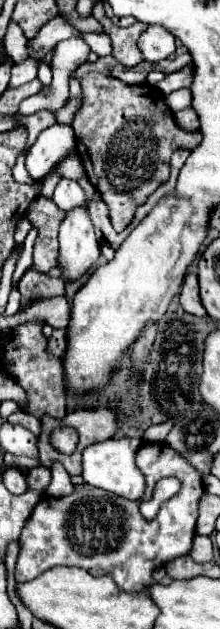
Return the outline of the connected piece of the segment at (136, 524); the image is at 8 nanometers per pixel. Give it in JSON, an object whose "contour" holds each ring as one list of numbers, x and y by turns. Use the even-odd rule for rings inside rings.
{"contour":[[144,442,136,452,136,466,146,478,146,492,140,500,128,500,90,484,74,486,74,492,62,498,44,496,32,510,20,534,16,582,32,580,52,566,78,566,94,576,96,572,110,574,124,592,140,592,150,586,156,568,166,566,178,556,186,556,196,534,198,496,204,492,200,476,168,444],[164,476,182,480,182,490,162,502,154,520,146,520,140,514,140,502,152,498,156,482]]}

